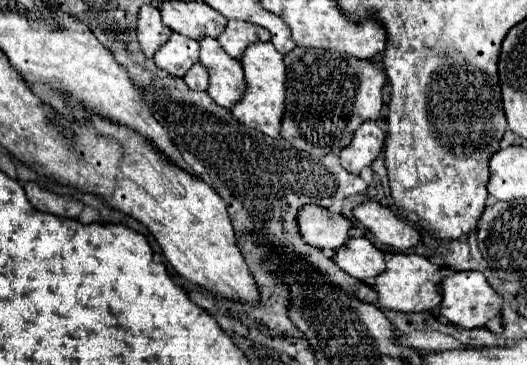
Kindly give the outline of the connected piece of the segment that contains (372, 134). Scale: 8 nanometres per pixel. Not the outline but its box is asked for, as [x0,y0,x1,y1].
[340,122,384,174]

